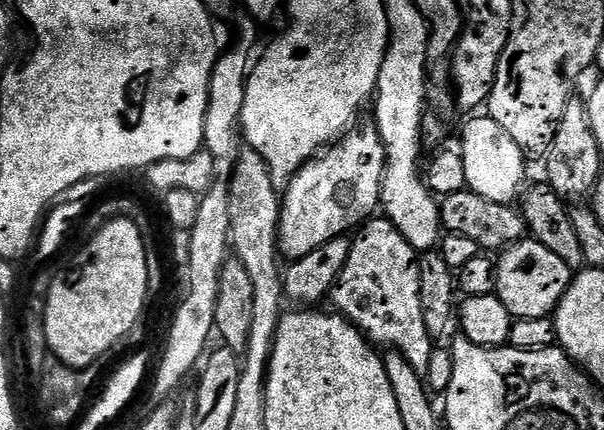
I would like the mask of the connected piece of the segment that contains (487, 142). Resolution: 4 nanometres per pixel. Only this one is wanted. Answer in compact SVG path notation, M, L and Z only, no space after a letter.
M476 114L471 118L473 120L464 128L464 148L462 147L462 155L466 162L467 191L482 198L490 198L490 202L515 205L526 188L526 153L520 149L518 142L514 142L514 138L510 138L510 134L506 134L506 130L502 130L502 126L498 126L498 122L492 120L491 116Z

